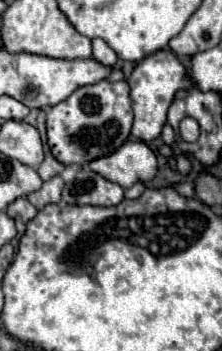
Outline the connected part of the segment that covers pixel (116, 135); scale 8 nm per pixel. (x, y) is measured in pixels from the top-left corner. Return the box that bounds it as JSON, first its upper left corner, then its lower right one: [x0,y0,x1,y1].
[47,81,133,165]

